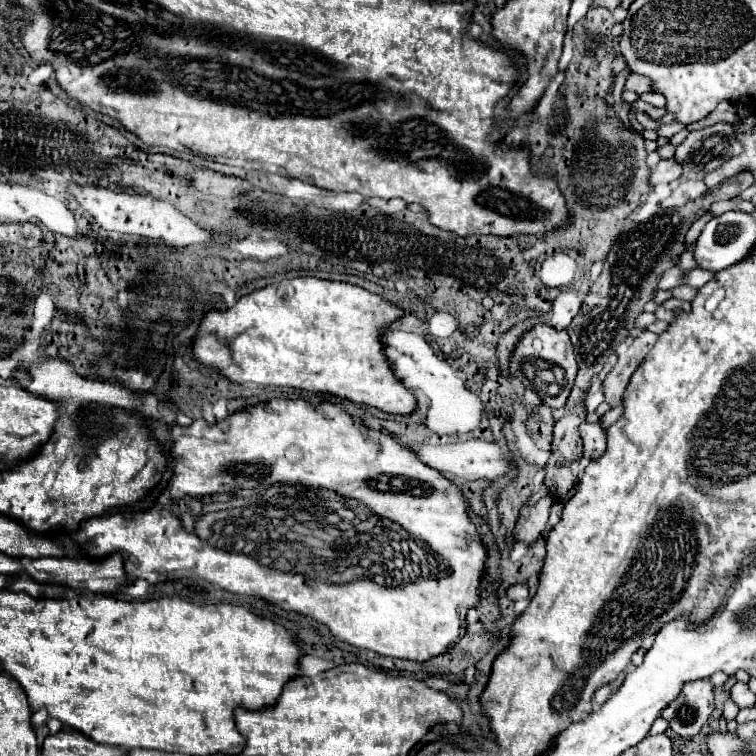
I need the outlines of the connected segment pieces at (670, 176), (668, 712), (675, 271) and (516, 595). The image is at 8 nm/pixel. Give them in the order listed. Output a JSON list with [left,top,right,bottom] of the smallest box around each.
[[650,158,682,184],[662,680,714,738],[660,266,686,290],[506,582,530,600]]

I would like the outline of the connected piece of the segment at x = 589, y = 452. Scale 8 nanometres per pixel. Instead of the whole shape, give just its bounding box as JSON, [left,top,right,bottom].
[580,422,606,460]

